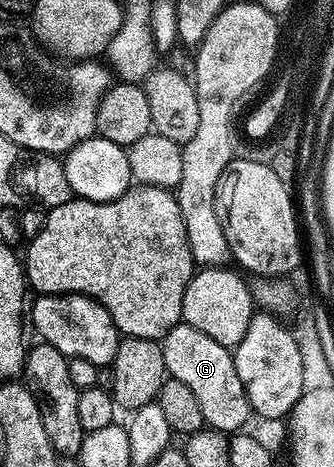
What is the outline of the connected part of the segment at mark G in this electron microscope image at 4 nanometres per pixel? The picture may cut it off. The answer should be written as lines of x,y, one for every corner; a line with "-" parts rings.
179,322
172,330
168,330
160,343
167,377
176,382
184,382
184,386
192,390
206,424
213,431
223,434
241,433
252,413
248,394
240,382
240,374
236,374
233,351
220,346
220,342
208,338
208,334
185,322

